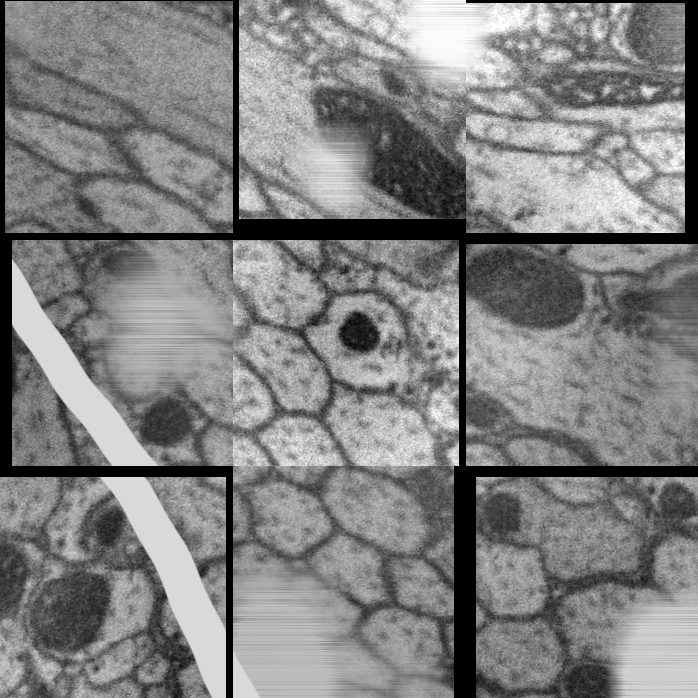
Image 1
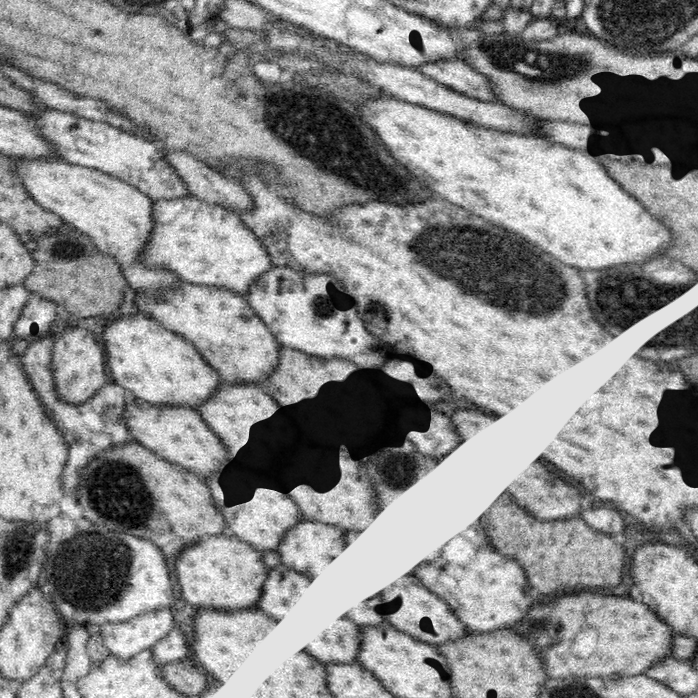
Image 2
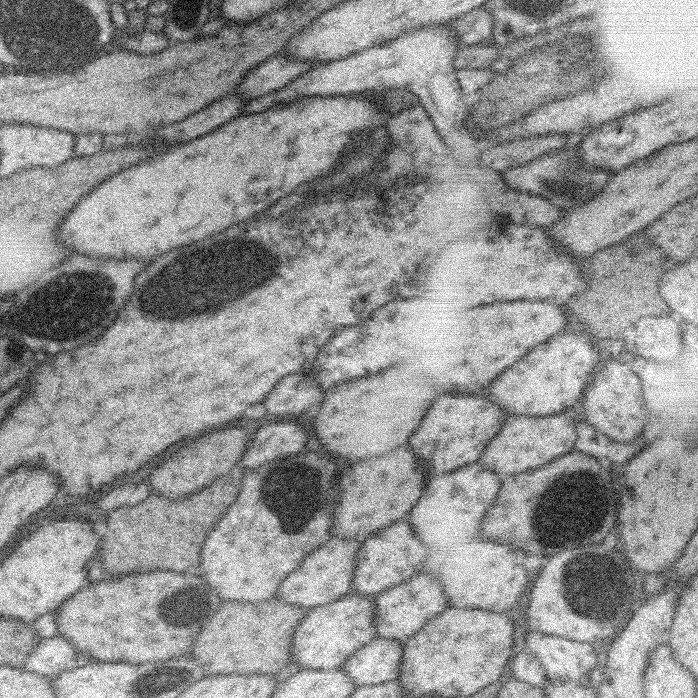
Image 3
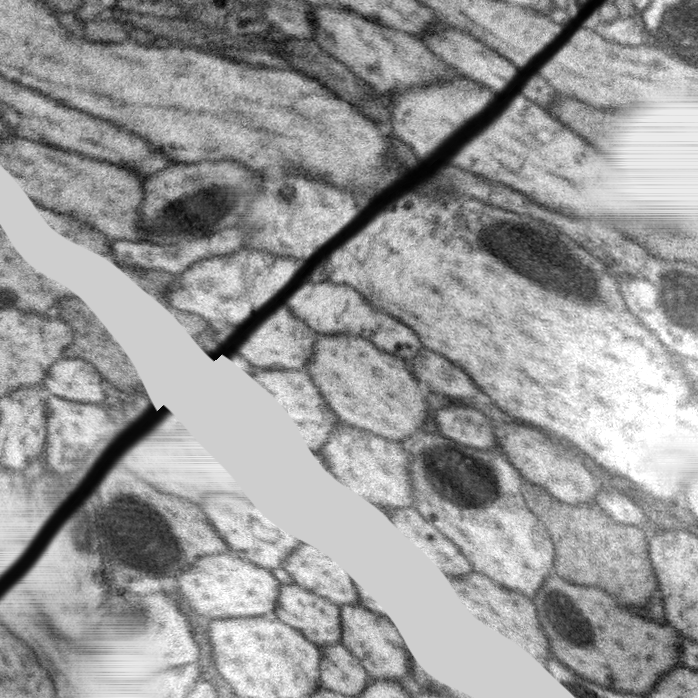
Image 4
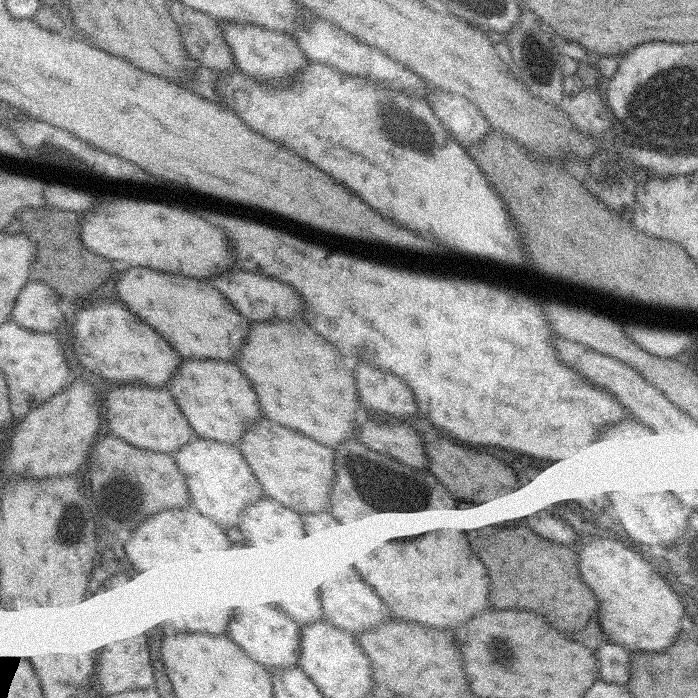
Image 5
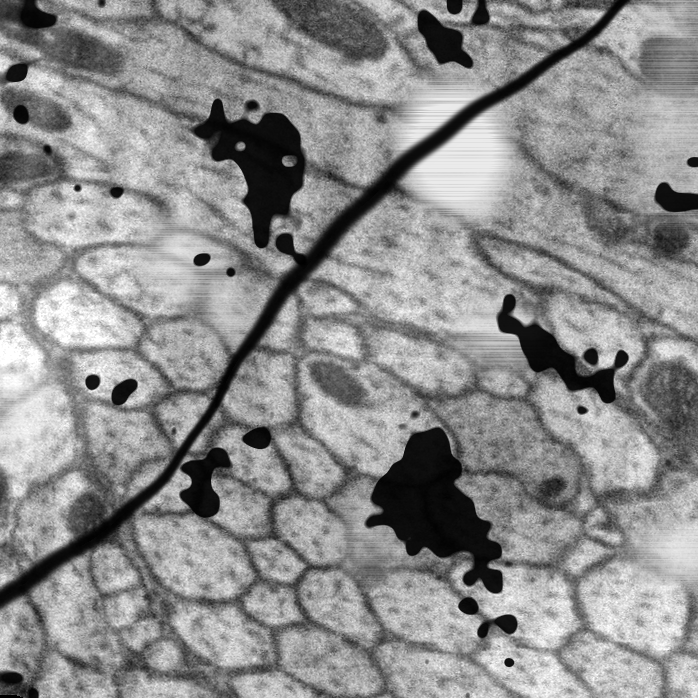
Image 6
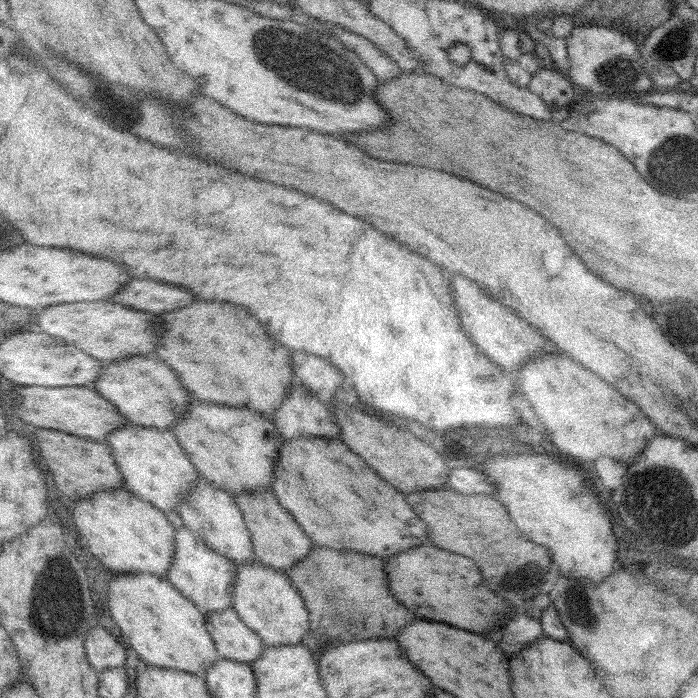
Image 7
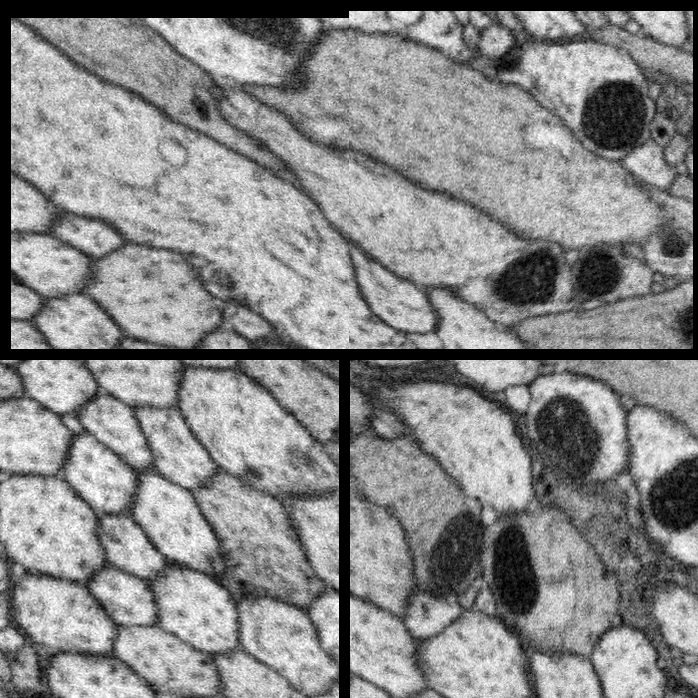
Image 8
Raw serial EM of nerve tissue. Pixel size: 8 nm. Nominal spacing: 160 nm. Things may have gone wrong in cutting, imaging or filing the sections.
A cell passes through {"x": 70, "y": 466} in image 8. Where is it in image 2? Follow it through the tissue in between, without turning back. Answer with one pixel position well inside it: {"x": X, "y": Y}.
{"x": 332, "y": 639}

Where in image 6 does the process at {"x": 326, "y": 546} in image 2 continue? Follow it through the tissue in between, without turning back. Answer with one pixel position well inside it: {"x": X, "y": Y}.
{"x": 252, "y": 456}

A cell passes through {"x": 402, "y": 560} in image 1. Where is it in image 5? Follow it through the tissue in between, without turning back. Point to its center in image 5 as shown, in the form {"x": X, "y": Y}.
{"x": 346, "y": 602}

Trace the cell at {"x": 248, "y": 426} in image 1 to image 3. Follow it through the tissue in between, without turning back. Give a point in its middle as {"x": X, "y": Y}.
{"x": 550, "y": 377}

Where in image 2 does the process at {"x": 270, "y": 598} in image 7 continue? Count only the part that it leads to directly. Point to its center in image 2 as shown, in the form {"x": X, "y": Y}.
{"x": 416, "y": 673}

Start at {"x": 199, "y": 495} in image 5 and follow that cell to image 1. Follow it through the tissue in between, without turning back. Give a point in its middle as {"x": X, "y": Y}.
{"x": 290, "y": 517}

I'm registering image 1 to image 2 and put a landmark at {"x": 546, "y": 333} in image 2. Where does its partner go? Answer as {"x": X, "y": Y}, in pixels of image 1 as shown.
{"x": 562, "y": 338}

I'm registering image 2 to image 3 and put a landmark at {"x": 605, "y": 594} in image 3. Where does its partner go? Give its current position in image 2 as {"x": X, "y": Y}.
{"x": 78, "y": 578}

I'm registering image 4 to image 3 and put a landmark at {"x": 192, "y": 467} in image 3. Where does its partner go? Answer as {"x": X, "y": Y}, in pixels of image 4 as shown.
{"x": 578, "y": 481}

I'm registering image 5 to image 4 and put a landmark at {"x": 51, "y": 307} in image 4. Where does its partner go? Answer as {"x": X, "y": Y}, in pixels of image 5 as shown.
{"x": 37, "y": 218}

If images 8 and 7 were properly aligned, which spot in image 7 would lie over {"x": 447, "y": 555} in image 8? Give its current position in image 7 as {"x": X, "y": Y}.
{"x": 506, "y": 579}

